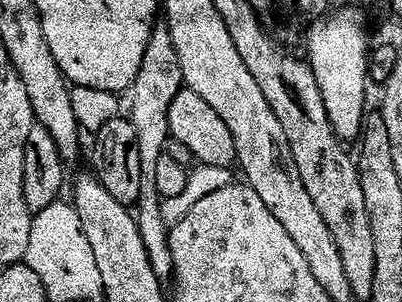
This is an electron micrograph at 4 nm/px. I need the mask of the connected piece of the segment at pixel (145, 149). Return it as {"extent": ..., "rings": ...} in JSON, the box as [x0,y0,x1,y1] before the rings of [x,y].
{"extent":[128,24,183,280],"rings":[[[165,24],[155,25],[154,37],[148,40],[148,48],[144,52],[144,64],[140,64],[140,72],[132,87],[134,103],[130,106],[128,117],[133,122],[136,136],[140,140],[140,200],[136,207],[140,240],[144,240],[144,248],[148,248],[152,272],[156,272],[156,276],[163,280],[174,277],[174,261],[170,251],[172,227],[166,222],[162,211],[164,199],[156,188],[156,164],[165,155],[167,143],[171,140],[168,128],[170,105],[183,88],[180,56],[176,56],[176,44],[172,44],[170,29]]]}

